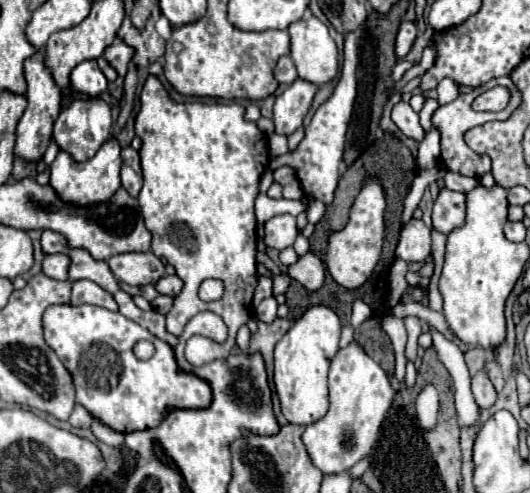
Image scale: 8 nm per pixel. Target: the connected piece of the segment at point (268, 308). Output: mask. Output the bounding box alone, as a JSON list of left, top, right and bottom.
[256,297,278,323]

